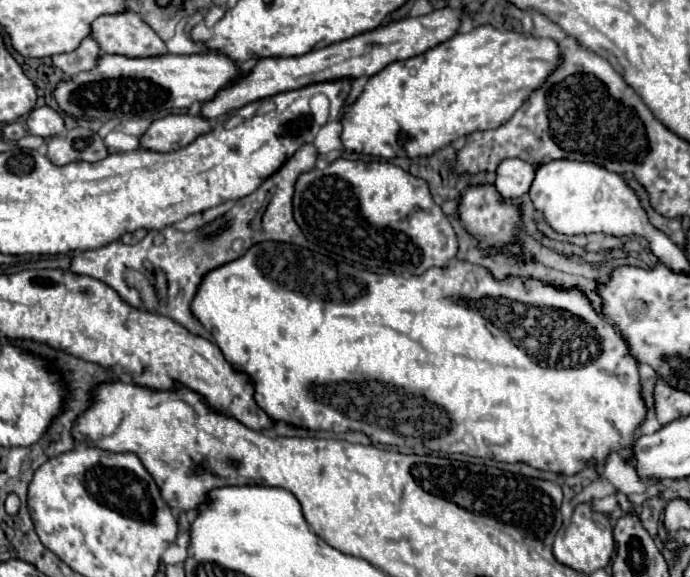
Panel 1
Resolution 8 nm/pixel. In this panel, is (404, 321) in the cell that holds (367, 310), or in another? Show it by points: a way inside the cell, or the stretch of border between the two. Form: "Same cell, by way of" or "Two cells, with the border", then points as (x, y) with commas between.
Same cell, by way of (393, 314)

